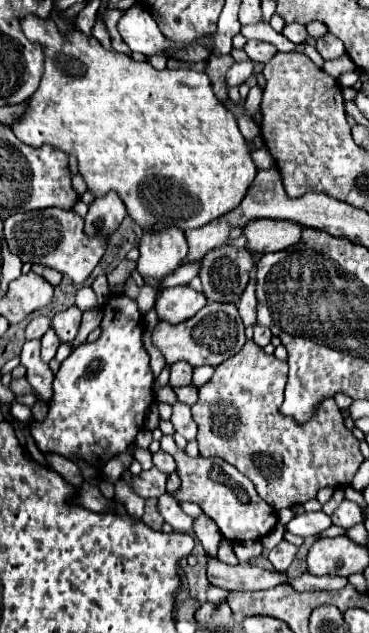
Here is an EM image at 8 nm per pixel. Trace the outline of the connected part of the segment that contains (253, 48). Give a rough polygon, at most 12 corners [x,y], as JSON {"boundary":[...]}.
{"boundary":[[247,41],[249,59],[267,63],[277,47],[263,41]]}

